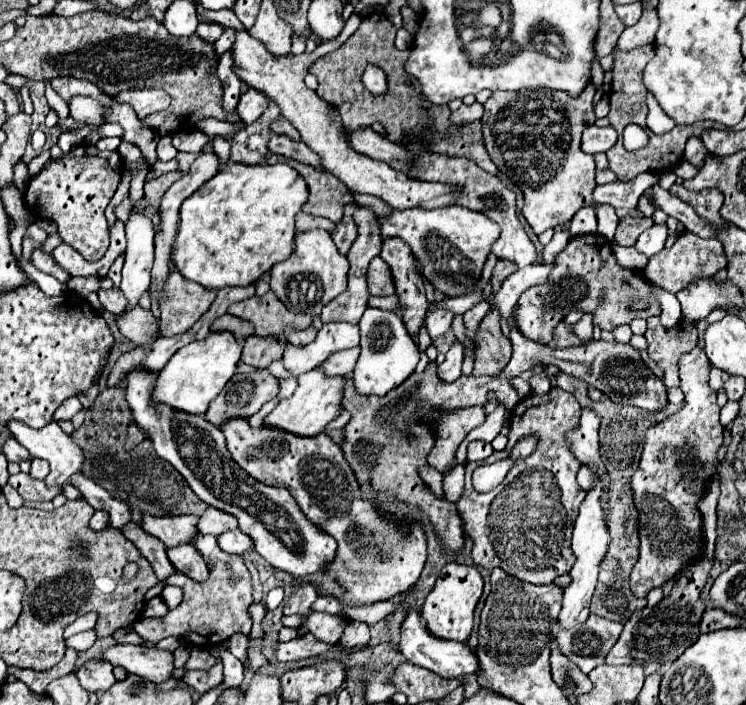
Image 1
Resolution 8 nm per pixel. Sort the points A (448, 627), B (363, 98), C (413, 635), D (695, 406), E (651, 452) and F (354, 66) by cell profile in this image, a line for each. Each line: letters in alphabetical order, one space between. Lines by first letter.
A
B F
C
D E

